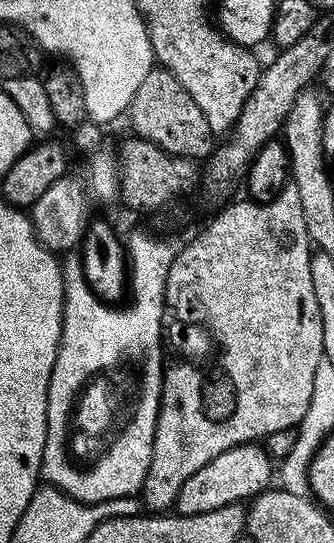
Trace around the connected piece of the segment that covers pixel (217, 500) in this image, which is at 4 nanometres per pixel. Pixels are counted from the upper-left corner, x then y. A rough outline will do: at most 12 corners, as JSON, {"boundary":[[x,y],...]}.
{"boundary":[[238,445],[185,479],[178,515],[258,497],[273,481],[271,457]]}

